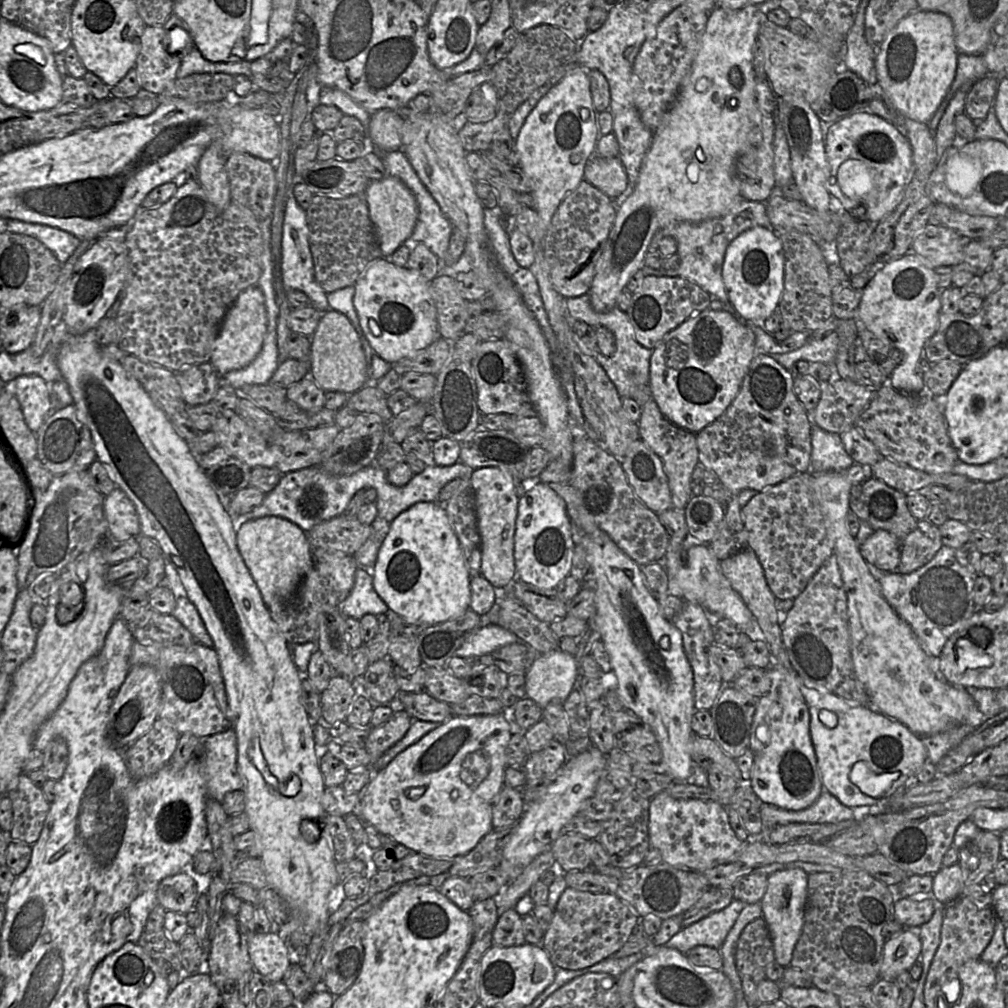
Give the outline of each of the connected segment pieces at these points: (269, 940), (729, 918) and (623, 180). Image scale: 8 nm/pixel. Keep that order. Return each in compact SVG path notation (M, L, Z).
M277 933L249 934L248 954L254 970L269 982L283 981L291 963L288 947Z
M733 899L725 908L682 928L664 946L675 948L684 954L699 945L718 949L746 905L741 900Z
M590 157L584 168L584 180L611 199L620 196L628 185L628 177L619 157Z

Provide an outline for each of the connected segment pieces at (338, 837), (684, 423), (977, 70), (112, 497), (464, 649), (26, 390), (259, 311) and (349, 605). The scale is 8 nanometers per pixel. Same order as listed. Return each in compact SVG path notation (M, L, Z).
M325 815L321 822L314 821L314 827L327 827L331 836L332 851L336 863L349 861L356 856L358 846L351 837L344 818L334 815Z
M707 308L668 332L653 349L651 396L670 422L696 434L734 400L755 355L755 335L745 321L726 310Z
M959 53L955 78L947 95L928 122L929 129L933 133L936 131L949 102L961 87L971 87L972 84L988 75L990 75L989 70L982 55Z
M115 488L103 501L104 516L107 521L108 537L127 540L140 535L140 519L134 504L127 495Z
M497 623L487 624L470 634L461 647L456 650L455 656L468 658L492 654L503 646L517 642L521 642L521 640L513 632Z
M22 375L6 385L17 398L25 423L36 433L52 412L50 385L38 375Z
M256 284L242 291L227 311L213 343L211 365L220 376L248 366L259 354L267 331L264 295Z
M362 567L355 573L354 585L347 598L338 605L344 617L360 620L366 614L387 613L389 608L373 586L373 577Z

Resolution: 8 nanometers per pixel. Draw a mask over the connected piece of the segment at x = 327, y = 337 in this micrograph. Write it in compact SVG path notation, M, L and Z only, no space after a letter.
M338 311L324 312L311 336L310 376L325 392L350 395L368 384L368 365L361 340L350 320Z

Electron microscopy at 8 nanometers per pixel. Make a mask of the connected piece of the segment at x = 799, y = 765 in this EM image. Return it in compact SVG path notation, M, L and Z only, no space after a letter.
M774 662L766 668L771 681L769 691L758 699L750 731L749 748L753 752L752 773L747 785L764 803L776 807L798 811L811 806L823 791L816 755L810 737L810 714L808 705L797 683L797 675Z

